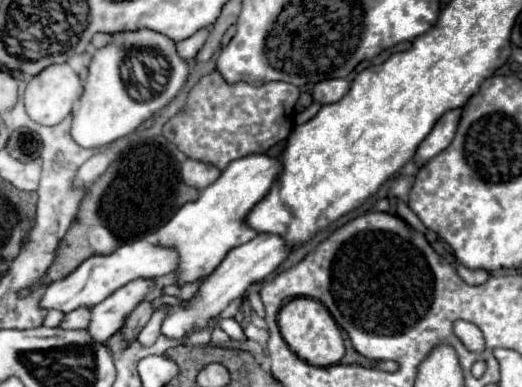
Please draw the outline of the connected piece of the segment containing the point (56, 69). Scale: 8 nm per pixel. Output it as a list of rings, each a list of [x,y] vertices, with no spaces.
[[[51,64],[29,80],[29,84],[25,88],[25,94],[23,94],[25,110],[27,110],[27,114],[33,122],[37,122],[41,126],[55,126],[65,116],[71,114],[73,104],[81,96],[81,90],[83,90],[83,84],[81,84],[77,72],[73,72],[69,68],[69,64]]]

